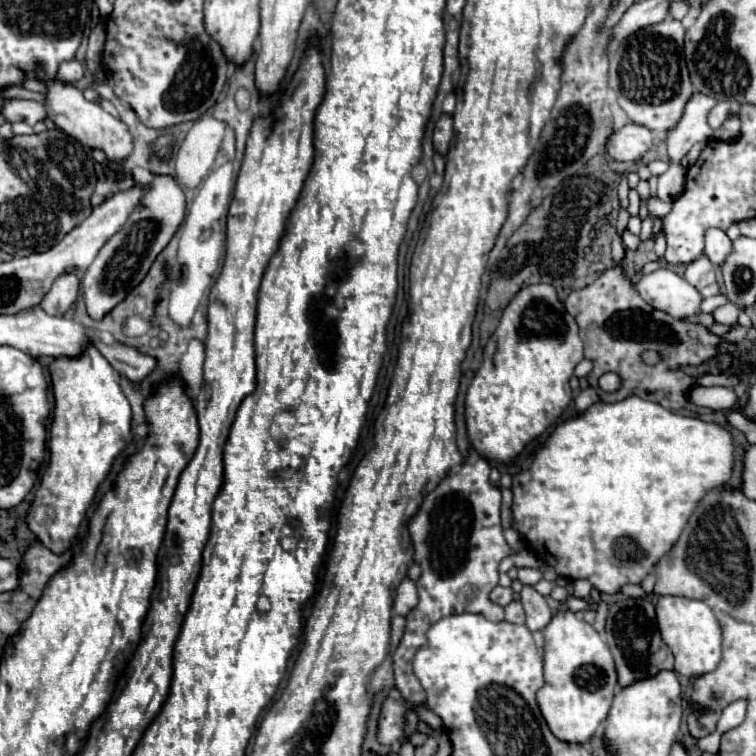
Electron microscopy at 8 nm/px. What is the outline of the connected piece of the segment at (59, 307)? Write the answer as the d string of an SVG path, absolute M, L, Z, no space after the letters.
M63 273L55 279L49 293L41 301L41 309L47 315L65 315L67 309L75 303L79 293L79 273Z

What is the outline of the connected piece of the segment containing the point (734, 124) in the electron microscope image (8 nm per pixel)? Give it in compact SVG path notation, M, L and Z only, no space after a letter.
M731 113L725 123L715 131L715 139L721 139L721 141L733 141L739 137L739 127L741 127L741 121L739 121L739 115L737 113Z

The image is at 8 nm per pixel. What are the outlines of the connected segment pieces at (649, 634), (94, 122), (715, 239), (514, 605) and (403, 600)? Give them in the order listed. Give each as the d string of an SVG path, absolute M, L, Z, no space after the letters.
M621 599L613 603L607 615L605 639L615 657L619 687L627 687L627 685L633 685L635 681L655 677L655 673L663 669L669 669L669 671L673 669L673 655L659 635L655 607L647 599Z
M57 79L53 81L45 81L49 87L47 93L47 111L49 111L49 119L63 129L69 137L75 137L79 143L83 143L89 149L101 149L107 155L109 163L121 163L131 155L133 149L133 141L131 141L131 131L127 129L127 125L123 125L123 121L111 117L109 113L105 113L101 109L101 105L95 105L91 101L87 101L83 97L83 93L79 89L75 89L73 85L65 85L59 83Z
M709 229L705 235L705 255L713 265L723 265L723 261L731 255L731 241L721 229Z
M511 601L505 607L505 621L507 623L525 623L525 611L521 601Z
M405 577L403 581L401 581L401 585L397 587L397 595L395 595L395 605L393 605L393 609L395 609L395 613L397 615L407 615L415 605L417 605L417 589L415 589L415 583L409 579L409 577Z

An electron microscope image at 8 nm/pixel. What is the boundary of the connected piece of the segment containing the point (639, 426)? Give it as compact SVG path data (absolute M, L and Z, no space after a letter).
M627 397L623 401L617 403L593 403L583 415L573 417L565 423L561 423L551 437L547 439L545 445L541 445L535 451L535 459L531 469L521 471L515 479L513 479L513 529L517 529L523 539L531 545L531 549L535 549L533 553L555 567L555 571L561 577L571 577L571 579L587 579L599 593L607 593L607 595L615 595L621 591L623 585L635 583L639 585L657 565L657 561L667 555L673 545L677 543L683 527L687 525L691 513L695 511L695 505L699 503L699 499L703 499L703 495L715 487L723 487L733 473L733 435L731 431L727 431L725 427L717 425L717 423L707 423L695 416L685 416L679 413L663 409L659 403L653 401L645 401L641 397Z

